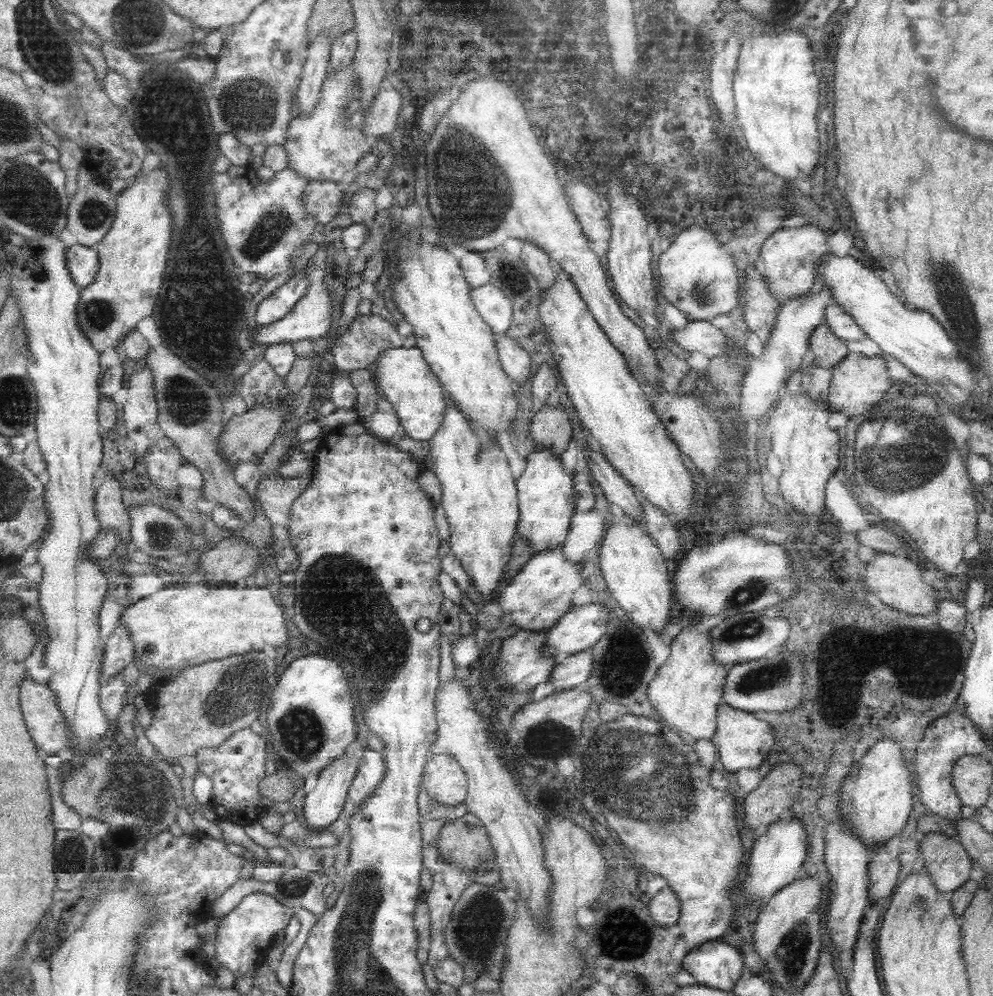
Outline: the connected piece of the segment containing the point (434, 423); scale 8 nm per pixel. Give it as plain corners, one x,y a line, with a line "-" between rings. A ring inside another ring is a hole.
419,347
392,348
377,362
377,384
402,420
405,433
416,443
431,441
446,422
448,403
444,385

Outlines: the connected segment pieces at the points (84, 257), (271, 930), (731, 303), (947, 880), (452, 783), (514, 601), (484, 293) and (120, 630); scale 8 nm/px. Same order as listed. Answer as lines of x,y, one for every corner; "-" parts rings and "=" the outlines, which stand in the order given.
74,245
69,248
68,264
74,282
84,290
97,280
101,268
101,254
98,247
=
256,892
250,894
240,906
237,906
228,916
222,919
217,932
217,942
211,949
211,960
214,966
224,966
240,980
268,963
266,956
275,945
275,938
287,930
292,919
297,916
295,908
280,901
269,893
=
668,248
658,257
660,293
689,321
708,321
742,305
743,274
726,248
=
926,833
919,851
924,866
940,893
954,893
968,882
973,862
956,838
942,833
=
435,755
427,765
424,782
432,798
446,806
464,804
469,798
469,774
452,755
=
562,548
535,554
506,586
500,588
496,601
501,606
503,616
508,616
518,630
540,632
549,629
572,609
574,591
585,584
581,570
582,562
573,564
567,561
=
491,283
473,288
473,302
493,333
505,335
510,328
513,306
501,290
=
123,614
112,635
106,640
103,660
103,685
124,672
126,666
137,661
137,654
132,635
123,623

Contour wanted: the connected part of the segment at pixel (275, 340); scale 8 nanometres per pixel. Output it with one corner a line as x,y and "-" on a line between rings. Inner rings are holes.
323,278
322,284
312,284
308,293
300,303
285,318
276,322
256,326
252,332
252,337
257,344
266,344
268,346
274,344
296,343
298,341
308,340
313,342
318,338
328,336
328,332
332,330
332,320
334,320
334,304
332,304
332,293
326,287
326,280

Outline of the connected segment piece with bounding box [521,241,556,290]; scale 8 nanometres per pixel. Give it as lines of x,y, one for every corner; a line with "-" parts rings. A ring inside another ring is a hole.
531,242
522,243
521,260
525,262
526,269
537,278
539,289
552,288
552,284
556,282
556,269
550,265
548,254

